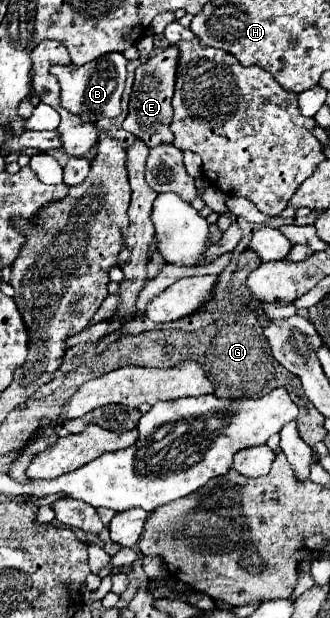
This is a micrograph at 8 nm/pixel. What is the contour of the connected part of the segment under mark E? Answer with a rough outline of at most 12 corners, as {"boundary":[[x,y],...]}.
{"boundary":[[178,47],[136,69],[122,127],[148,147],[172,143]]}

